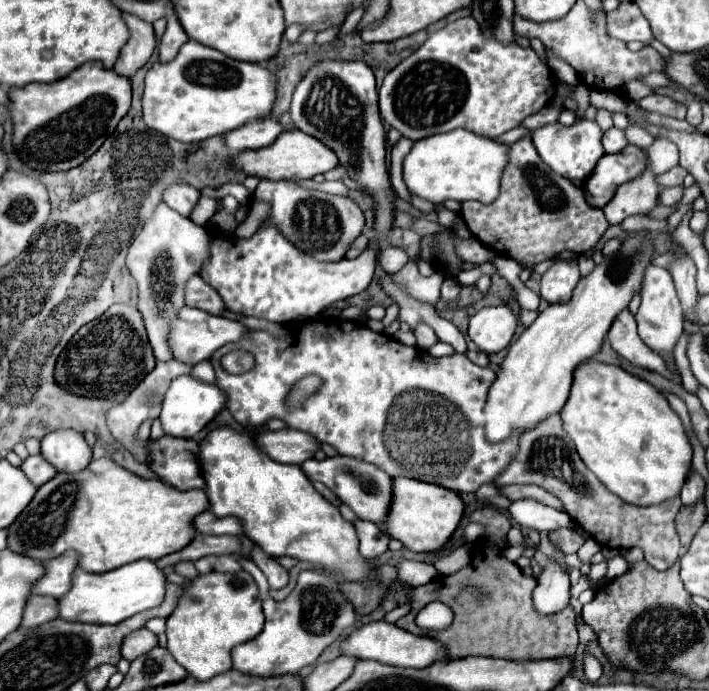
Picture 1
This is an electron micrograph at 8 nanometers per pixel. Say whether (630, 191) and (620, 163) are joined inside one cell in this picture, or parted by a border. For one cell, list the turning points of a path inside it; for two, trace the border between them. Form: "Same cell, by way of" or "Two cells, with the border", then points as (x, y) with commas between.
Two cells, with the border (602, 209), (611, 201), (619, 186), (643, 173), (643, 170), (646, 168), (647, 158)

